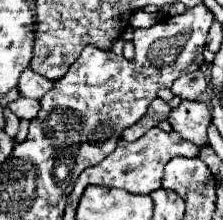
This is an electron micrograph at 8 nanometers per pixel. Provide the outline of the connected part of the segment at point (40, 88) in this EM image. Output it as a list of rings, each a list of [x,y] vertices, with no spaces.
[[[25,69],[21,73],[21,79],[17,83],[17,89],[23,97],[31,97],[31,99],[41,99],[49,89],[53,89],[53,83],[43,79],[39,73],[33,73],[31,69]]]

